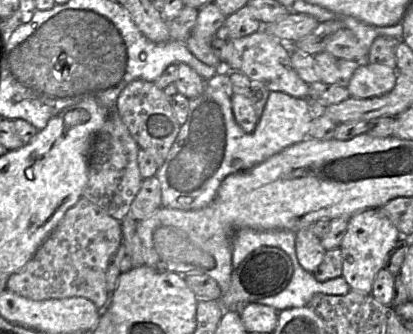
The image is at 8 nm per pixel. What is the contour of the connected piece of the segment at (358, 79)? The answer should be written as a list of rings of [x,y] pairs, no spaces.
[[[360,62],[347,90],[352,98],[372,98],[389,93],[395,86],[397,70],[381,64]]]

